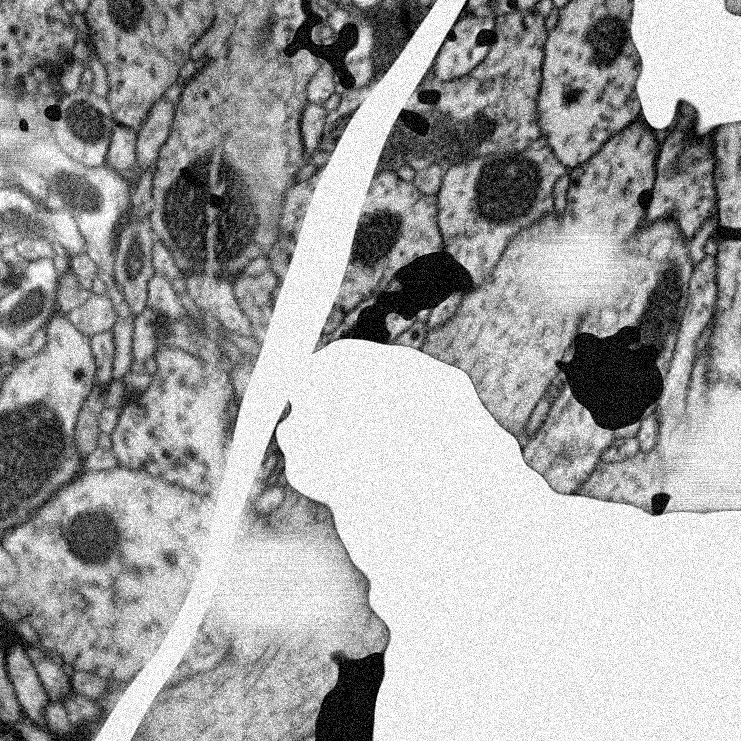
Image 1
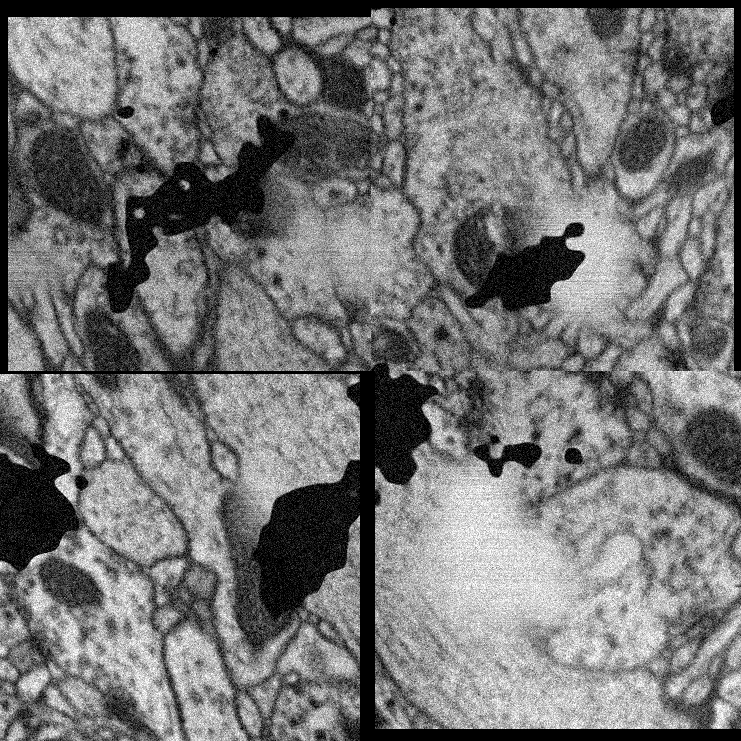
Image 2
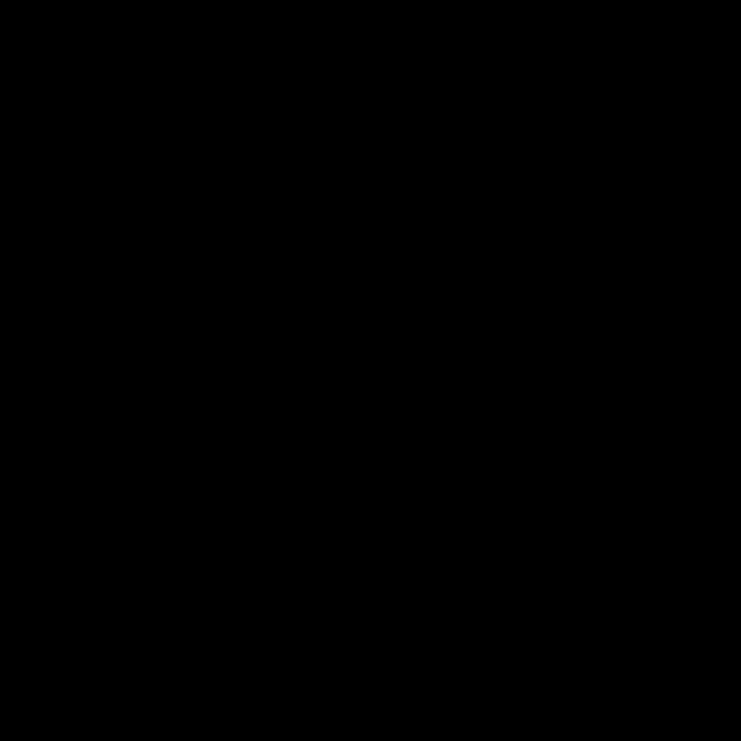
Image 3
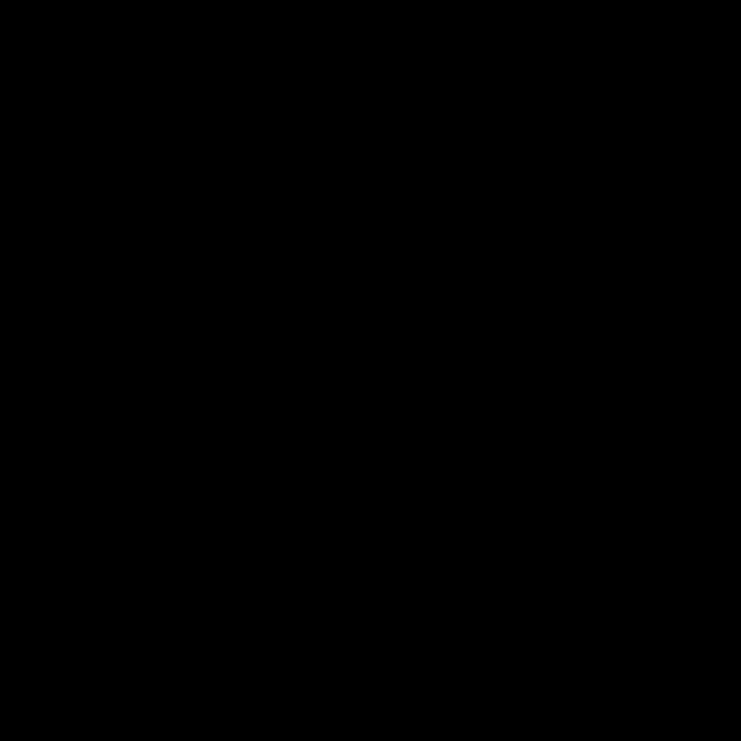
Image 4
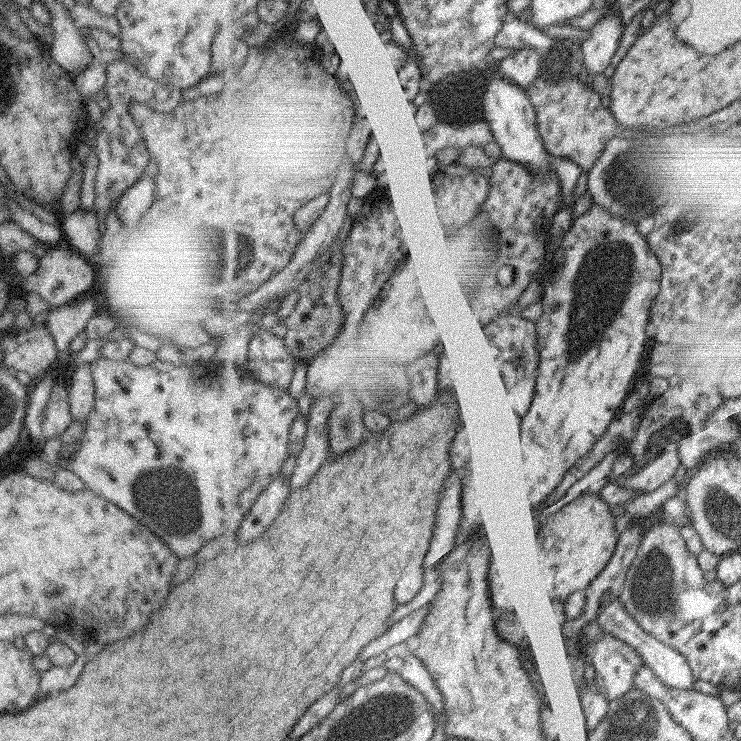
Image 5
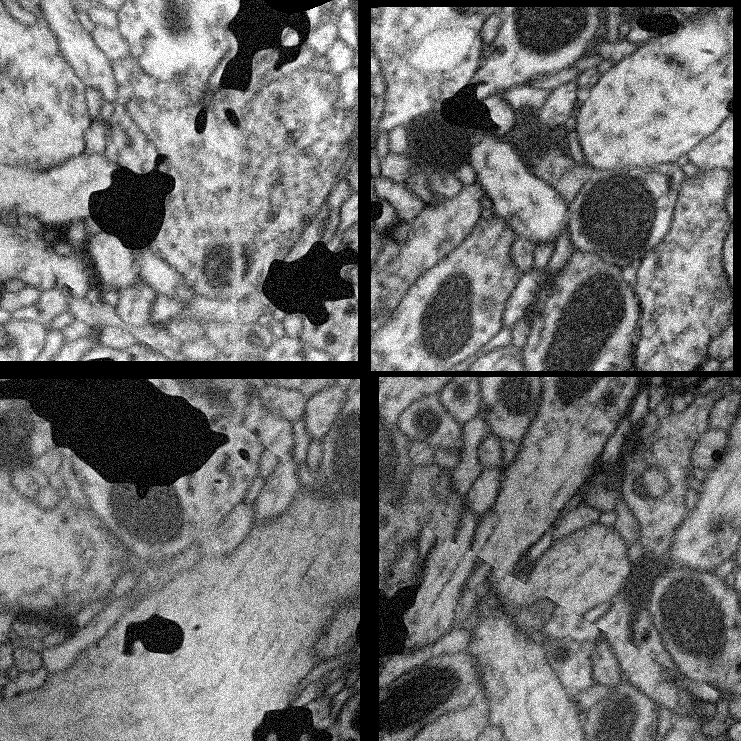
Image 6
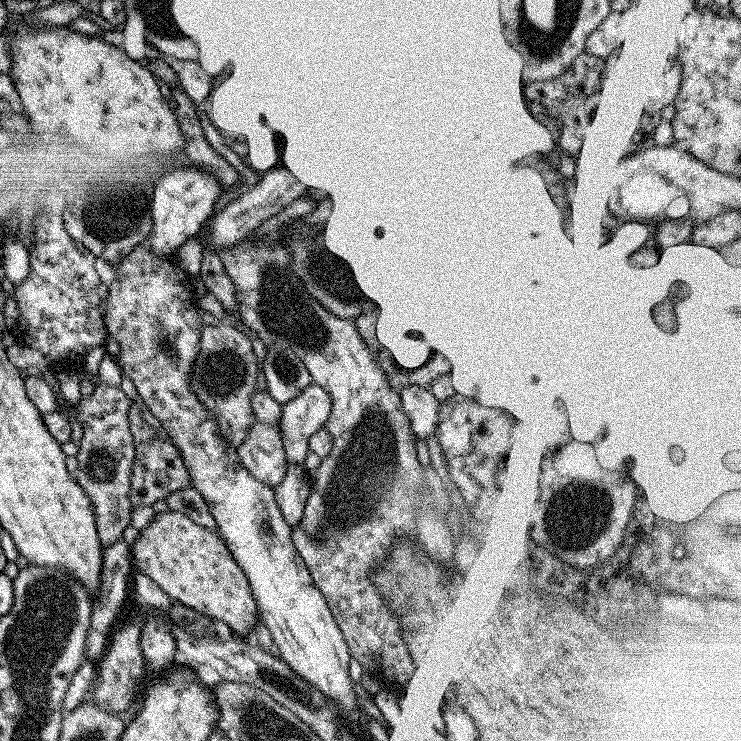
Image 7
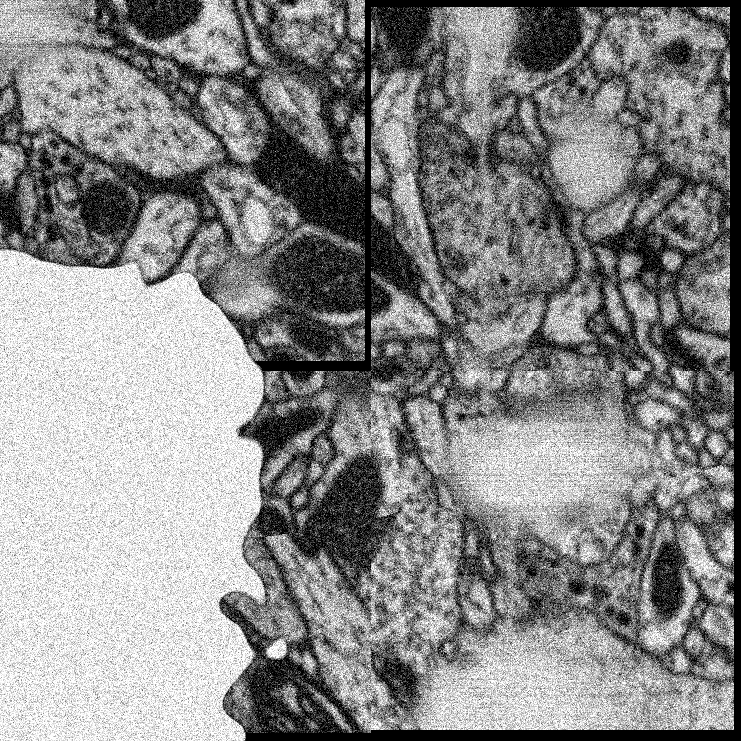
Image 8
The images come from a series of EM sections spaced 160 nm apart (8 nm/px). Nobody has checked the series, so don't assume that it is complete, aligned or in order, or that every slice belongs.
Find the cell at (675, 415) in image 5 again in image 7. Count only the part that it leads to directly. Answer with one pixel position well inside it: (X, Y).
(106, 456)

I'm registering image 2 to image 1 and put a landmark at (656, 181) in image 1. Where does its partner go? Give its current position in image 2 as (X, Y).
(98, 195)

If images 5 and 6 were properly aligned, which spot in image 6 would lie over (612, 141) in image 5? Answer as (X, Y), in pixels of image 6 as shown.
(591, 170)

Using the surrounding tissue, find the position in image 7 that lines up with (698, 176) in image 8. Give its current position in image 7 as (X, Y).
(737, 174)

